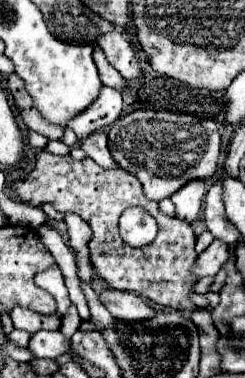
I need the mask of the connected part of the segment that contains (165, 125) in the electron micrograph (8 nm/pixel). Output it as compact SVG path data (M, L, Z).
M135 110L111 126L109 150L123 170L139 178L145 196L161 202L181 190L185 182L209 180L215 174L221 140L217 124L211 118L169 110Z

